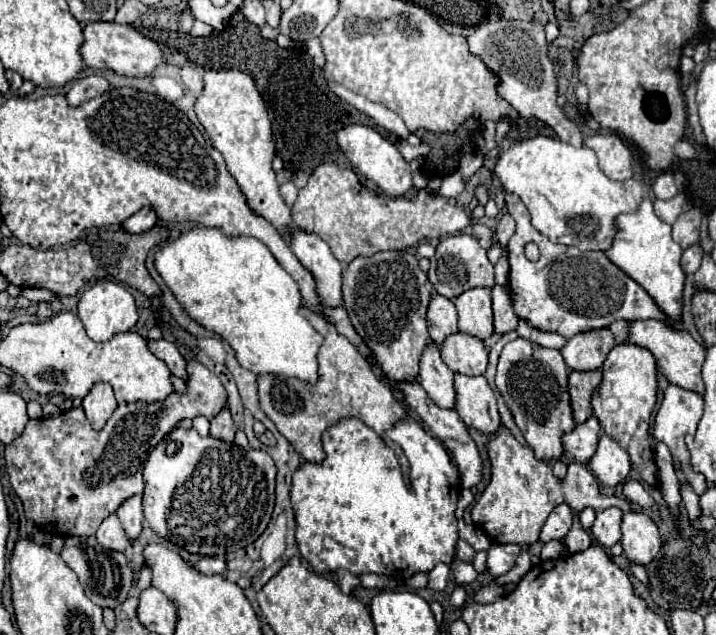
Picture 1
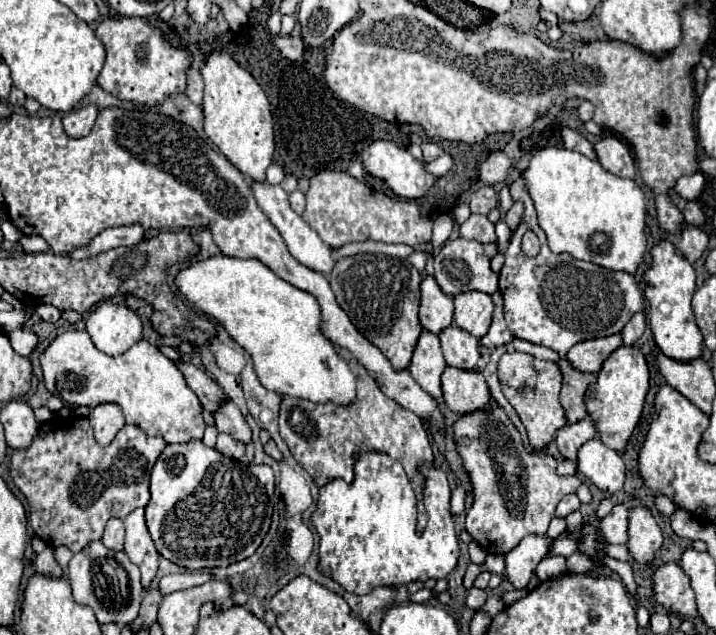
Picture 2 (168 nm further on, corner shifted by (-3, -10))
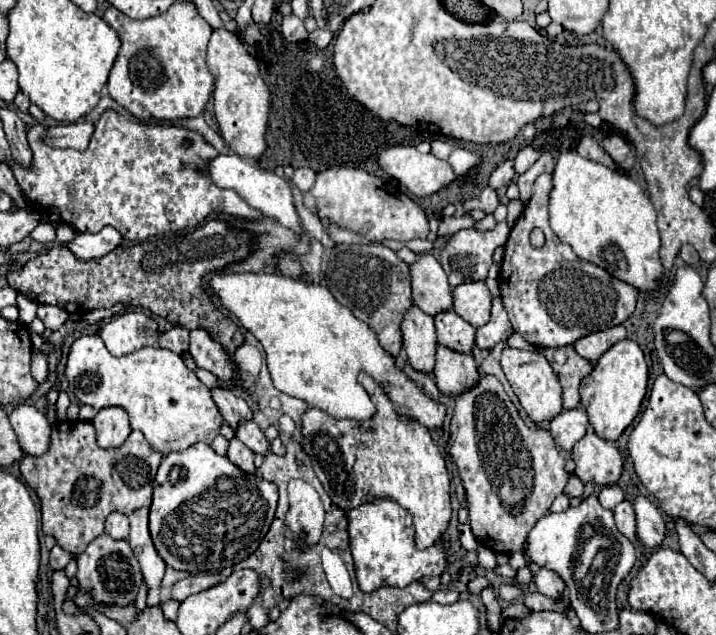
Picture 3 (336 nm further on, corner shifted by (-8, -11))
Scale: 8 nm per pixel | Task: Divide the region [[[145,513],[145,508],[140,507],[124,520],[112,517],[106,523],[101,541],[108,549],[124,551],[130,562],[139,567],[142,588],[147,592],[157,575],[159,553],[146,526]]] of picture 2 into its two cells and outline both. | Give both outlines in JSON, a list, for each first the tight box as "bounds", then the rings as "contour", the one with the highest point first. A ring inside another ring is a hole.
[{"bounds":[123,507,159,592],"contour":[[[140,507],[134,509],[123,520],[125,525],[123,551],[130,558],[130,562],[139,567],[142,588],[147,592],[157,575],[159,553],[146,526],[145,513],[145,508]]]},{"bounds":[101,517,125,551],"contour":[[[112,517],[106,523],[101,541],[105,547],[113,551],[123,551],[125,541],[125,525],[123,519]]]}]

